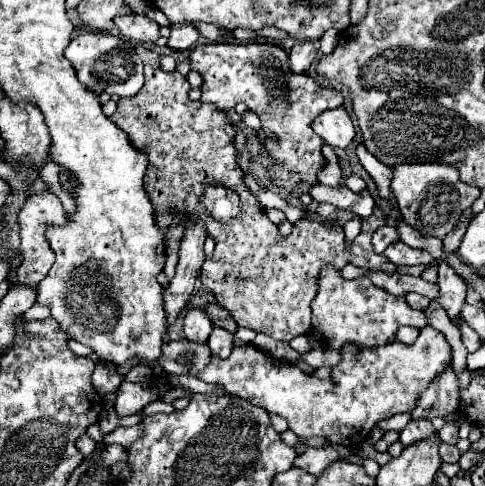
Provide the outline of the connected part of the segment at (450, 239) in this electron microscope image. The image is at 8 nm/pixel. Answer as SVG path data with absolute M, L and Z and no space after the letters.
M466 222L464 224L460 224L454 232L450 232L446 238L444 238L444 252L446 254L450 254L450 252L456 252L458 250L458 244L460 244L460 240L462 240L462 236L464 236L464 232L466 232Z

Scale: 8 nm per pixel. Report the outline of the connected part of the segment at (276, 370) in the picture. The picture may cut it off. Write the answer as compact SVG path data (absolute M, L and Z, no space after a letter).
M424 326L414 344L394 340L376 348L358 348L350 342L340 348L340 356L330 378L320 380L294 364L280 362L250 344L242 344L226 360L212 356L198 378L220 384L228 394L234 392L254 406L286 418L288 428L300 438L296 452L304 454L308 448L306 440L312 436L328 438L332 444L346 444L364 430L366 440L380 420L400 412L412 412L430 382L450 366L452 348L440 330Z

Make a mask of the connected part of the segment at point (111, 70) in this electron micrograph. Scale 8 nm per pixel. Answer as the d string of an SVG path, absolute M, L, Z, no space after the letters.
M78 34L66 48L66 58L74 64L78 80L94 94L110 94L112 98L130 98L144 84L144 64L128 40L104 34Z

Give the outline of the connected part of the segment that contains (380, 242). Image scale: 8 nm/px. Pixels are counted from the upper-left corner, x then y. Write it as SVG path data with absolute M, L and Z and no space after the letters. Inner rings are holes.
M380 226L372 236L372 246L376 254L382 254L392 242L398 240L398 232L394 226Z

